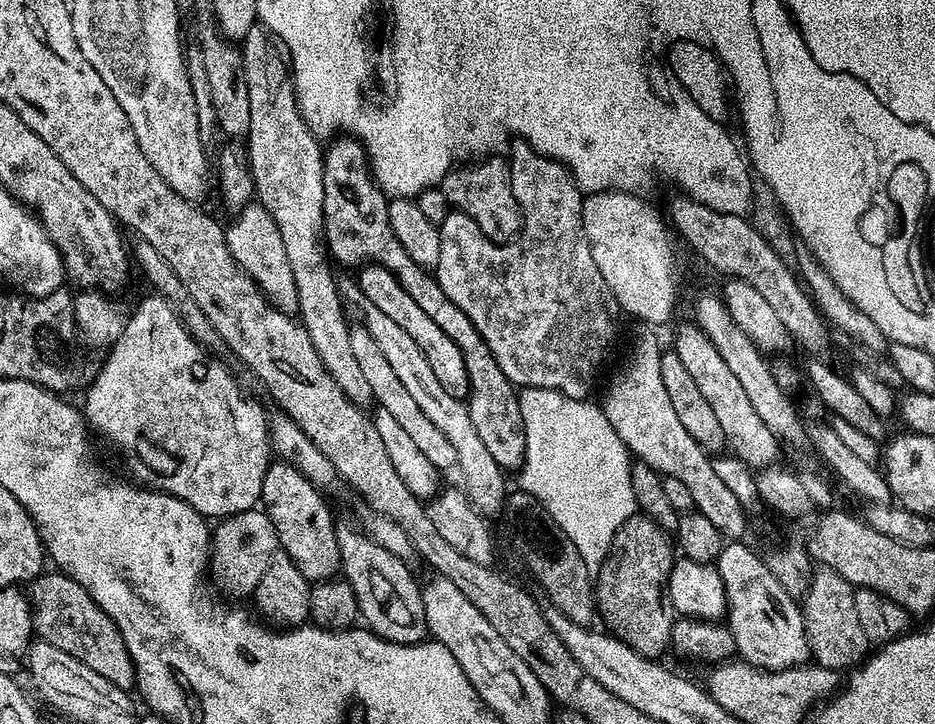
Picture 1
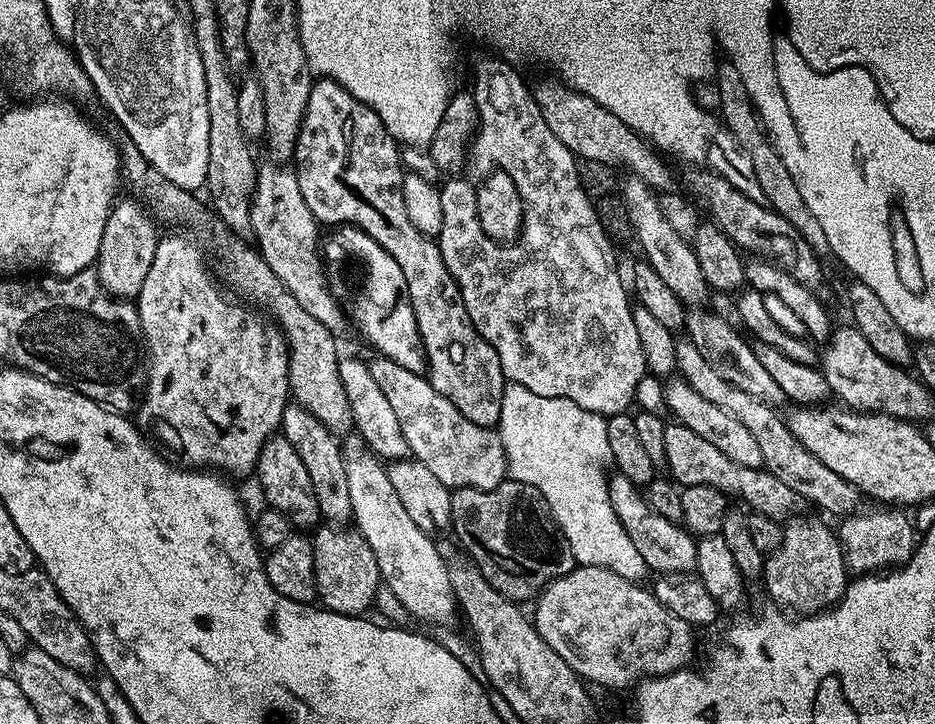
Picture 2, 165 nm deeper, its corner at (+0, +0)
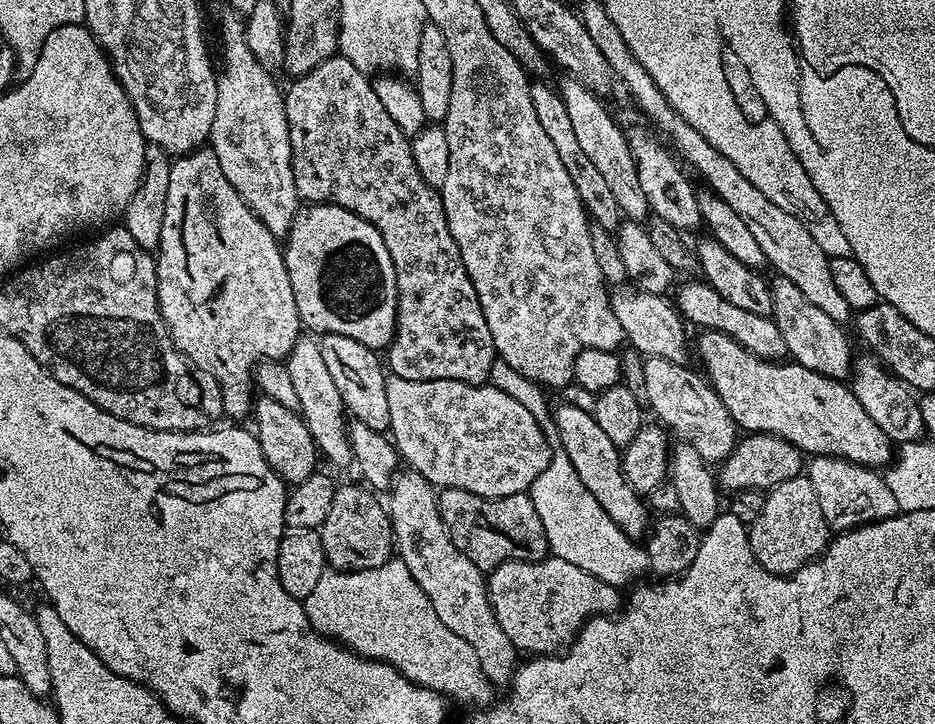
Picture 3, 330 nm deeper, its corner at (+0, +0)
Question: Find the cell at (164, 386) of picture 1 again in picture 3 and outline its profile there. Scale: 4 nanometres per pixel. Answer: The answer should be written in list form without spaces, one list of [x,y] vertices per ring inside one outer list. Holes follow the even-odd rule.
[[[201,146],[194,152],[185,152],[184,155],[175,157],[172,160],[170,170],[170,190],[166,194],[166,214],[162,218],[162,234],[160,235],[160,246],[155,253],[156,258],[156,301],[160,307],[160,317],[164,320],[164,325],[168,328],[170,338],[174,346],[185,358],[190,361],[193,369],[205,372],[208,376],[216,379],[216,384],[220,387],[220,396],[224,399],[224,412],[228,416],[246,417],[253,411],[254,405],[254,373],[258,365],[265,358],[273,361],[283,361],[284,356],[292,352],[292,347],[296,344],[296,339],[302,333],[300,315],[294,302],[294,290],[290,287],[290,274],[286,270],[284,253],[278,238],[262,226],[262,222],[242,202],[238,190],[230,186],[226,174],[222,174],[222,166],[218,166],[218,158],[212,153],[211,147]]]

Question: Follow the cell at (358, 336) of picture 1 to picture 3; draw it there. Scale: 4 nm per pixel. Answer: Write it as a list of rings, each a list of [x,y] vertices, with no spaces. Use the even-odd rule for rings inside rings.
[[[389,375],[386,382],[386,399],[390,405],[390,439],[396,446],[396,451],[400,453],[403,463],[413,472],[420,472],[437,489],[457,488],[458,490],[470,490],[470,494],[485,496],[488,500],[497,500],[510,494],[528,492],[532,484],[542,474],[542,470],[548,468],[548,464],[553,458],[554,448],[548,445],[548,440],[544,437],[541,421],[526,410],[520,402],[514,402],[502,390],[493,388],[491,383],[487,384],[467,384],[457,380],[411,380],[410,378],[398,378]]]

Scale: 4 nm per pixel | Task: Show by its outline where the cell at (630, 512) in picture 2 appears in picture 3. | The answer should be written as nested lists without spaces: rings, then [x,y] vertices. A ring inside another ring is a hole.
[[[564,404],[557,412],[555,409],[554,420],[555,416],[556,436],[560,439],[559,447],[567,454],[578,478],[582,478],[582,486],[586,486],[586,490],[590,490],[590,494],[598,498],[598,506],[602,506],[602,510],[606,510],[606,514],[614,518],[616,525],[631,540],[639,541],[649,523],[650,512],[641,493],[635,492],[630,482],[624,480],[621,449],[616,448],[614,442],[610,442],[610,437],[599,428],[591,411],[586,408],[579,408],[576,404]],[[644,523],[646,523],[645,528]],[[640,531],[642,531],[641,536]]]

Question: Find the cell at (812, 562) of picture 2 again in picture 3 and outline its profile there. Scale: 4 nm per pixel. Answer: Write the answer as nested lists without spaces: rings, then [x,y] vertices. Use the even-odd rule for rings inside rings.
[[[807,475],[790,478],[764,496],[762,510],[748,528],[748,541],[757,562],[775,576],[792,576],[799,568],[823,556],[830,543],[830,529],[826,518],[822,518],[818,494],[814,494]]]

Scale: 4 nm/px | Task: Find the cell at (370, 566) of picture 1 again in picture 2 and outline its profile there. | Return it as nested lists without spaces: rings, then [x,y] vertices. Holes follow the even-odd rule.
[[[289,402],[284,407],[279,431],[293,444],[299,457],[302,458],[303,465],[306,466],[307,473],[310,474],[321,517],[332,526],[340,526],[351,521],[352,507],[346,479],[344,449],[337,433],[332,432],[322,422],[318,422],[318,418],[310,414],[310,410],[295,402]]]

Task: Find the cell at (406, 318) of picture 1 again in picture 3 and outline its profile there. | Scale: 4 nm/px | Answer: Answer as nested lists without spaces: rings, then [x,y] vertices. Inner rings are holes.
[[[337,204],[301,206],[282,251],[305,329],[342,334],[373,350],[387,349],[396,334],[396,275],[390,250],[370,222]]]

